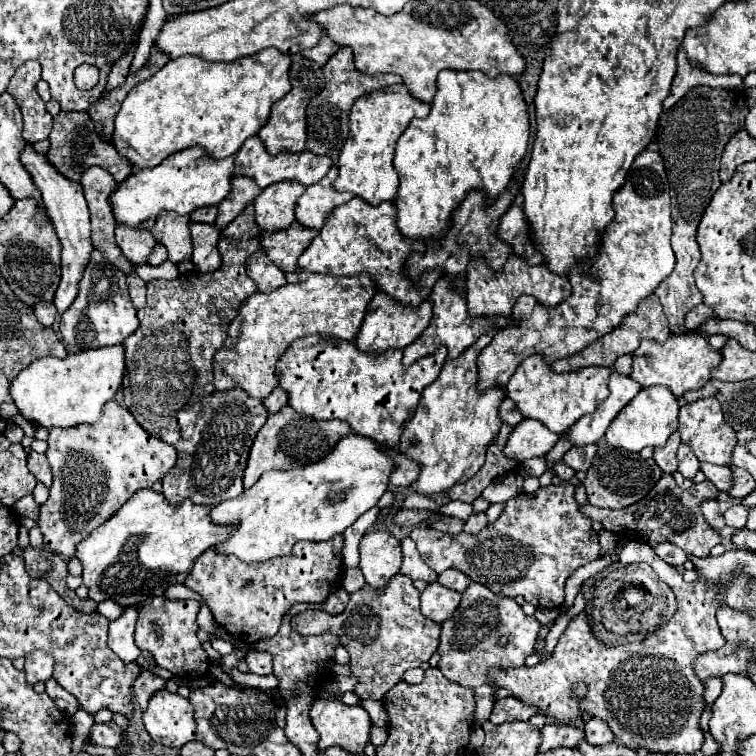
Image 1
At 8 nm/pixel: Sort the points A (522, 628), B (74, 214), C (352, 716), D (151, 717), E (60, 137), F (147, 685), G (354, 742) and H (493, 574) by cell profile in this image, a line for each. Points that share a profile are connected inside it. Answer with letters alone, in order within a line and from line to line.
A
B
C G
D
E
F
H

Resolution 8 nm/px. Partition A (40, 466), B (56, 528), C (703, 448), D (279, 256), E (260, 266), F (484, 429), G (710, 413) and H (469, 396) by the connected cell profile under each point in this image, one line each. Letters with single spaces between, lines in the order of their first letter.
A
B
C G
D
E
F H

